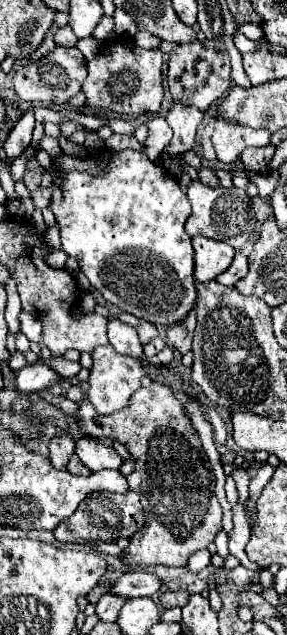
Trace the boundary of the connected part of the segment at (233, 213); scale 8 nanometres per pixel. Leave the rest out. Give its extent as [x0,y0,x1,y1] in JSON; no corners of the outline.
[185,181,257,251]

